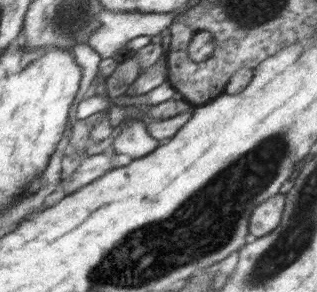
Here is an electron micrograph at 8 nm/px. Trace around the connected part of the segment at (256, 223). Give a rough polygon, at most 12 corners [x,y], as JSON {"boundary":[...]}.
{"boundary":[[285,195],[258,204],[250,214],[249,233],[262,237],[277,229]]}

